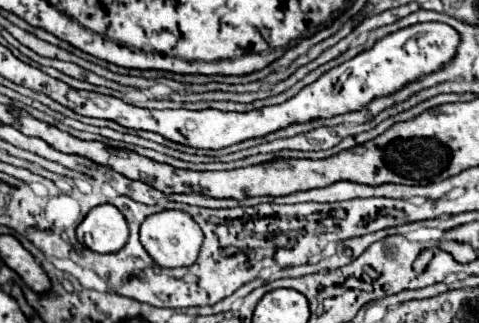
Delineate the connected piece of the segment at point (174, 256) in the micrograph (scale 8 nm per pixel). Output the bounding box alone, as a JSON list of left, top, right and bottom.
[140,210,202,268]

